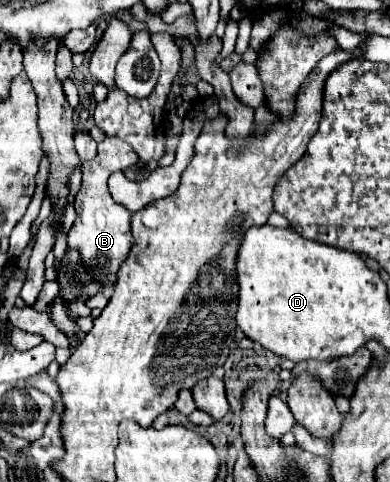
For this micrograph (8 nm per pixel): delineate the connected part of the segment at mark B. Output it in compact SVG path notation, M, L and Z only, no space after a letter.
M105 137L105 141L97 147L97 157L91 161L85 161L83 171L83 183L79 193L75 195L75 209L77 219L69 231L67 243L69 247L75 247L85 263L85 267L91 271L91 275L103 285L109 287L109 283L117 281L117 271L121 263L127 259L127 253L131 251L131 211L127 211L123 205L115 203L109 189L107 179L113 171L123 171L125 167L133 167L139 161L135 151L129 147L129 143L123 143L115 137Z

